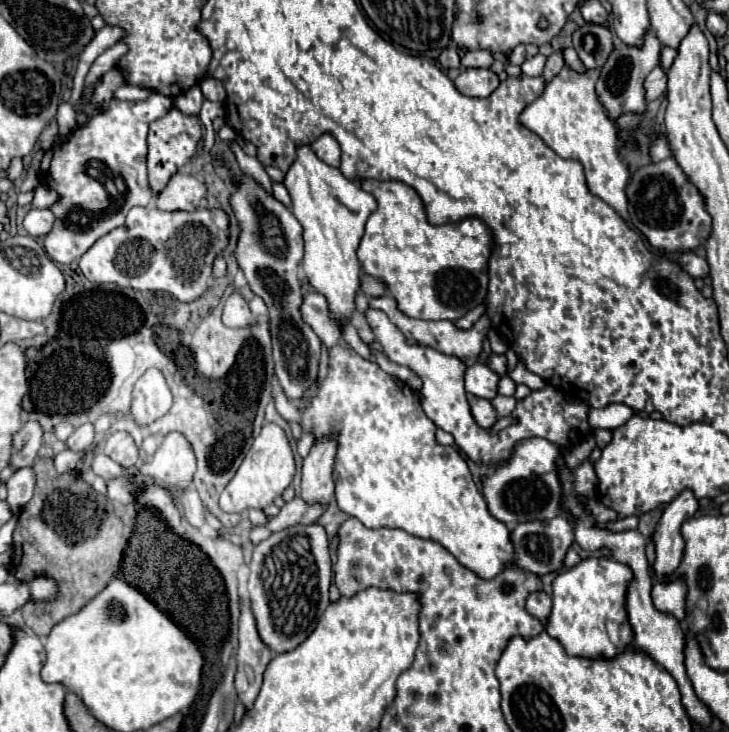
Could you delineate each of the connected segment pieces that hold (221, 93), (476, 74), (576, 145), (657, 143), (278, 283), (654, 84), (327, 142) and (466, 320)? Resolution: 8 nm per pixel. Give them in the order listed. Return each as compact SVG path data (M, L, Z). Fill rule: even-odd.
M207 77L200 83L200 88L204 97L210 101L224 102L226 99L226 91L219 80Z
M466 68L454 80L454 86L464 96L486 98L498 88L498 76L492 70L486 70L486 68Z
M564 66L546 84L544 92L522 110L518 120L530 132L538 134L558 156L578 160L584 166L588 190L608 202L612 208L616 208L616 212L620 212L620 216L624 216L624 220L628 222L630 216L626 210L626 182L630 174L620 156L622 142L616 136L616 124L610 120L608 112L594 92L598 76L598 70L586 70L580 74Z
M664 136L656 138L656 140L654 140L654 144L650 146L650 154L652 154L652 160L654 160L654 162L660 162L660 160L664 160L664 158L672 156L672 150L670 150L668 140L666 140Z
M242 176L236 184L238 188L230 198L242 228L236 246L236 260L250 284L250 290L268 306L276 376L286 396L300 400L304 390L316 380L320 364L320 340L304 320L300 324L302 288L298 280L298 264L304 256L302 226L292 216L292 212L276 198L272 198L264 188L260 188L254 178Z
M656 66L656 68L648 74L648 78L646 78L646 82L644 82L646 98L648 98L648 100L660 98L660 96L666 92L666 82L668 82L666 72L664 72L660 66Z
M330 134L320 136L316 142L310 144L310 148L328 166L334 166L334 168L340 166L340 146L338 146L338 142Z
M484 304L476 306L472 312L468 312L466 316L462 316L462 318L456 322L456 326L458 326L458 328L470 328L470 326L484 314L485 309L486 306Z

